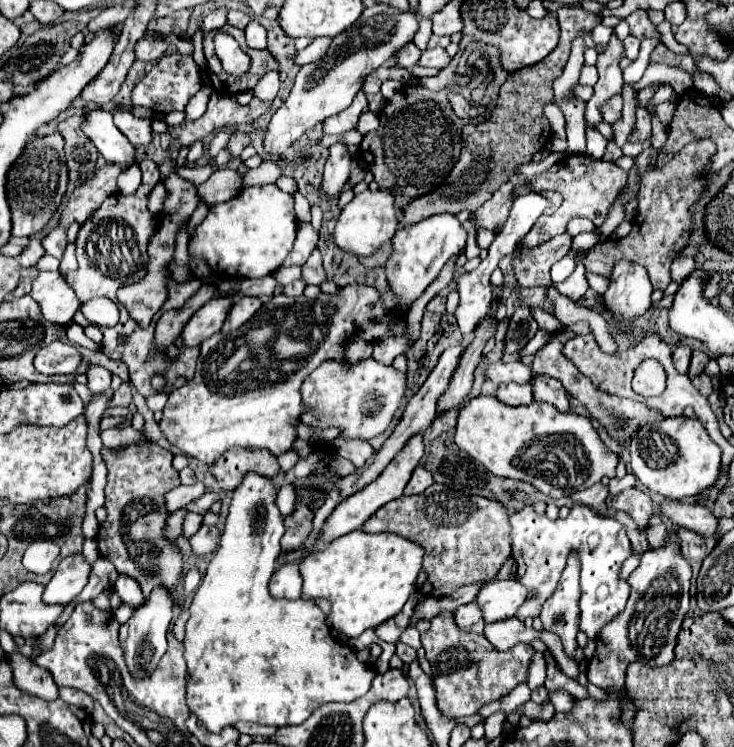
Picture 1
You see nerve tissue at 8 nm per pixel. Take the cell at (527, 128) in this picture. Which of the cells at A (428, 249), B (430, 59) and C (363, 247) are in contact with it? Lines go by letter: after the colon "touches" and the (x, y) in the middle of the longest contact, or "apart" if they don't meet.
A: touches (427, 217)
B: apart
C: touches (398, 219)

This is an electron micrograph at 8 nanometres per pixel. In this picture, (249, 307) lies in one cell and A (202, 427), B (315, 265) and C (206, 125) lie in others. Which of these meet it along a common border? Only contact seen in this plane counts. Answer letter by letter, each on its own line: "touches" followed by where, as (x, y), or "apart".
A: touches (243, 323)
B: apart
C: apart

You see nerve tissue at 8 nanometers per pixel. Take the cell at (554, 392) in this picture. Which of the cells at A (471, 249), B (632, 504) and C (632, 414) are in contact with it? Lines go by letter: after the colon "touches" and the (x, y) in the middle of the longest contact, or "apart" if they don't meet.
A: apart
B: apart
C: touches (557, 381)

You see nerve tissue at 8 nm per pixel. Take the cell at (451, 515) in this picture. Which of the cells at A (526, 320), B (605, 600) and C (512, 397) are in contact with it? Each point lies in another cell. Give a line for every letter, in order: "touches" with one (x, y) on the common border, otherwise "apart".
A: apart
B: touches (509, 534)
C: apart

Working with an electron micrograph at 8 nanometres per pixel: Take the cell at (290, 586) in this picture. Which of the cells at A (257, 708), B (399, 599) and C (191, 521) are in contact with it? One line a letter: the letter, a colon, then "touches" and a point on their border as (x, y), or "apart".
A: touches (268, 589)
B: touches (301, 578)
C: apart

